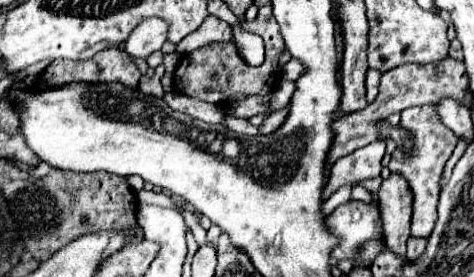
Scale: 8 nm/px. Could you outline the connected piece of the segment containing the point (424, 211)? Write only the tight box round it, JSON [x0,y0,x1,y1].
[388,105,458,237]

